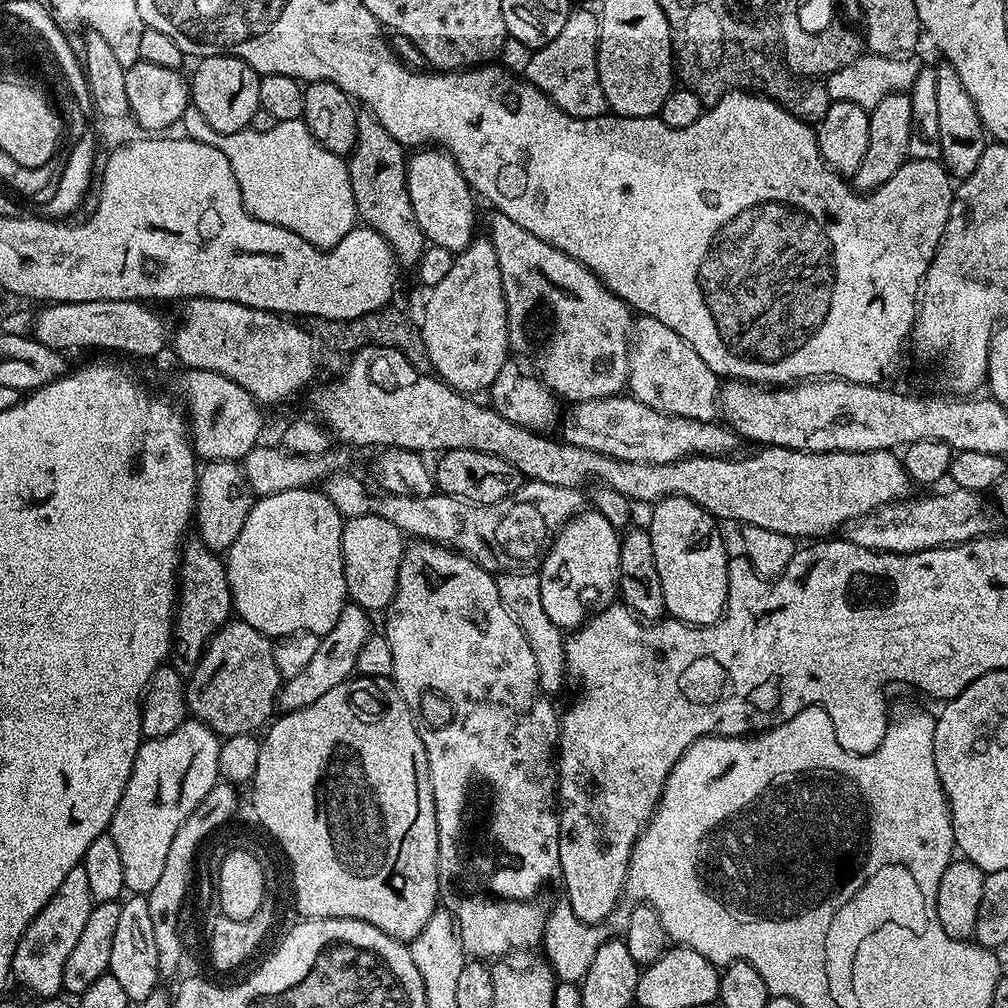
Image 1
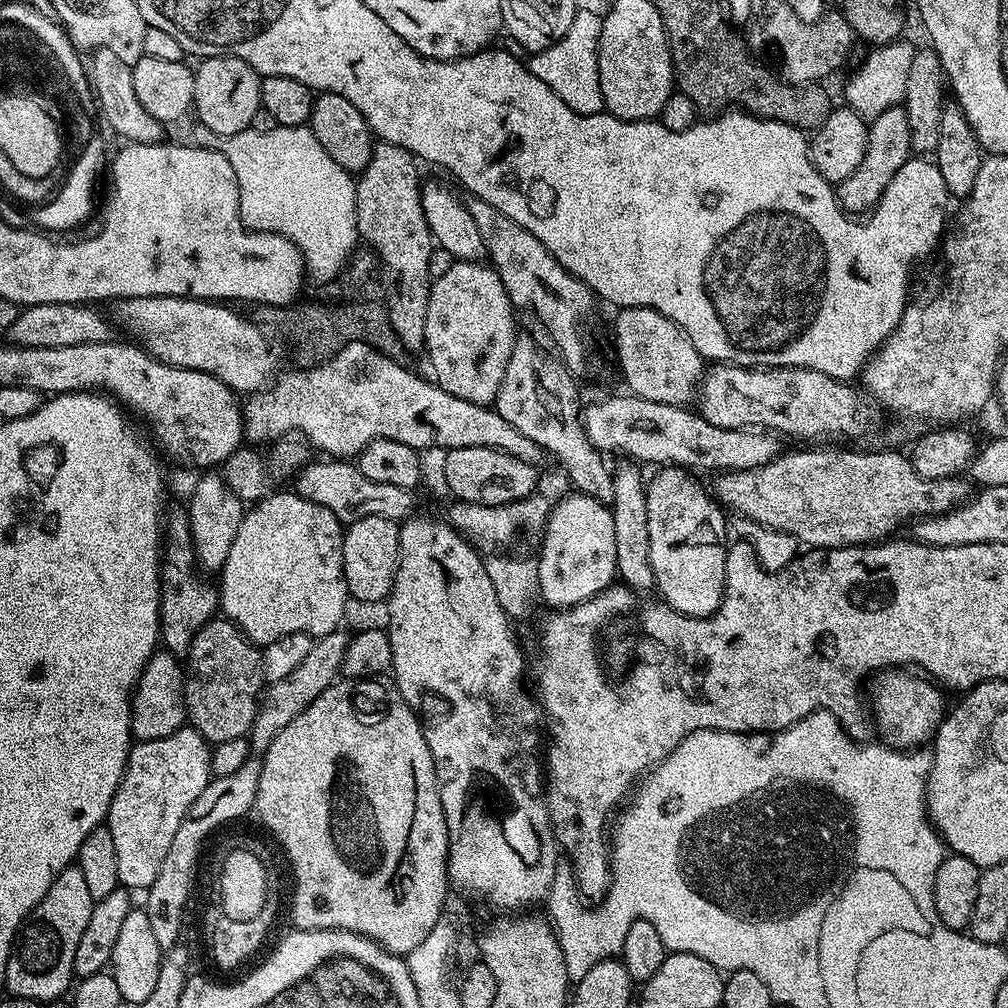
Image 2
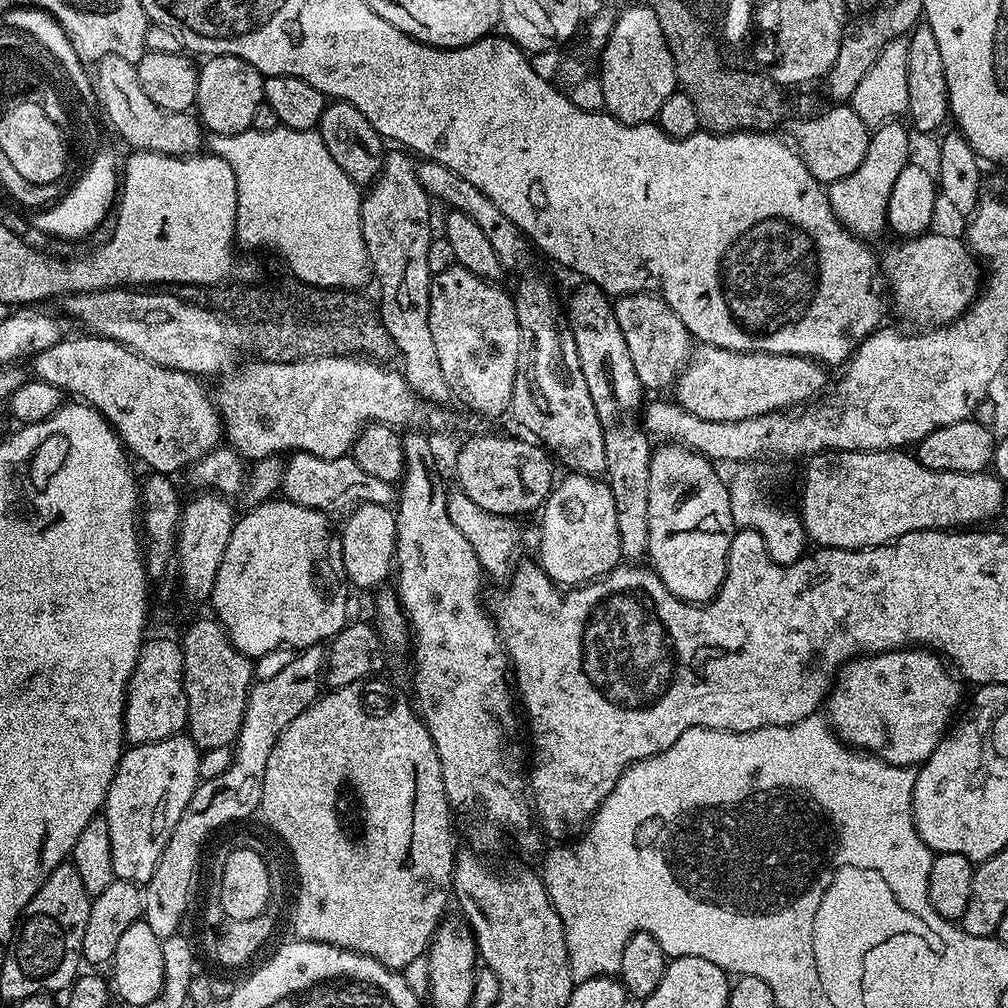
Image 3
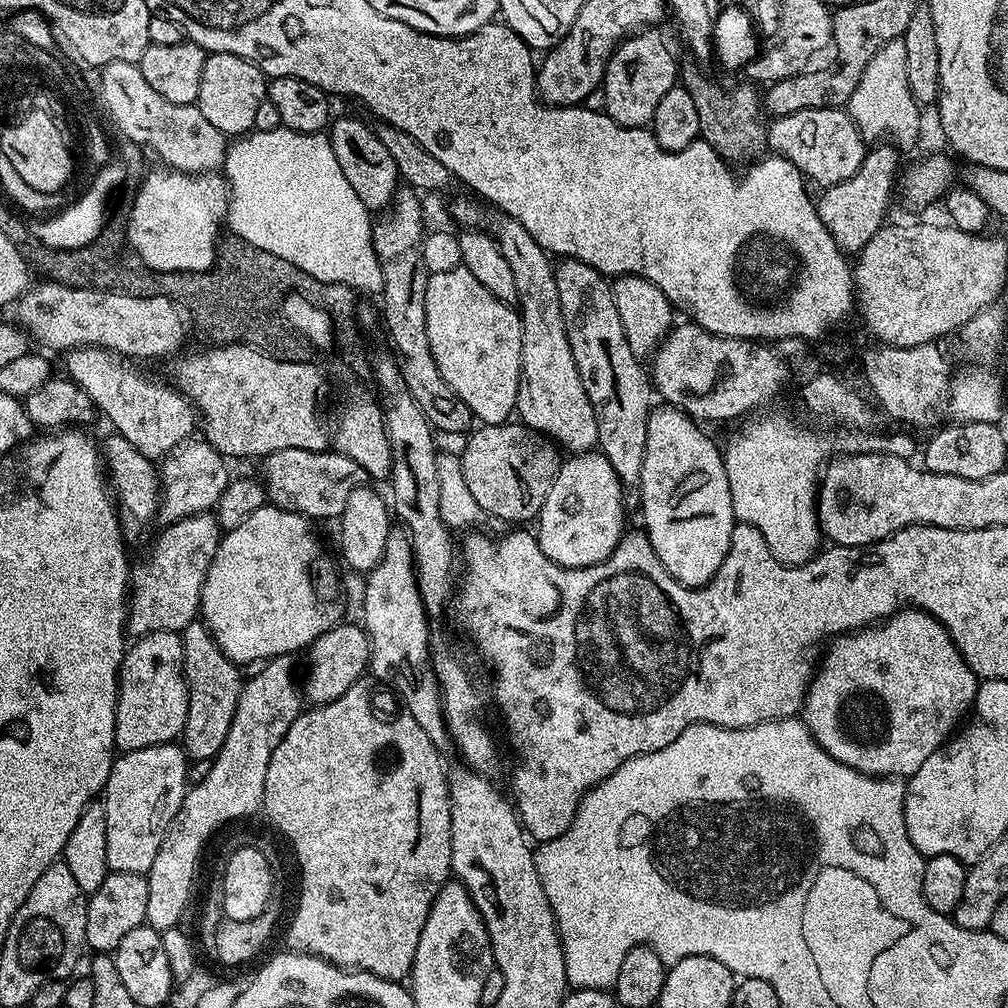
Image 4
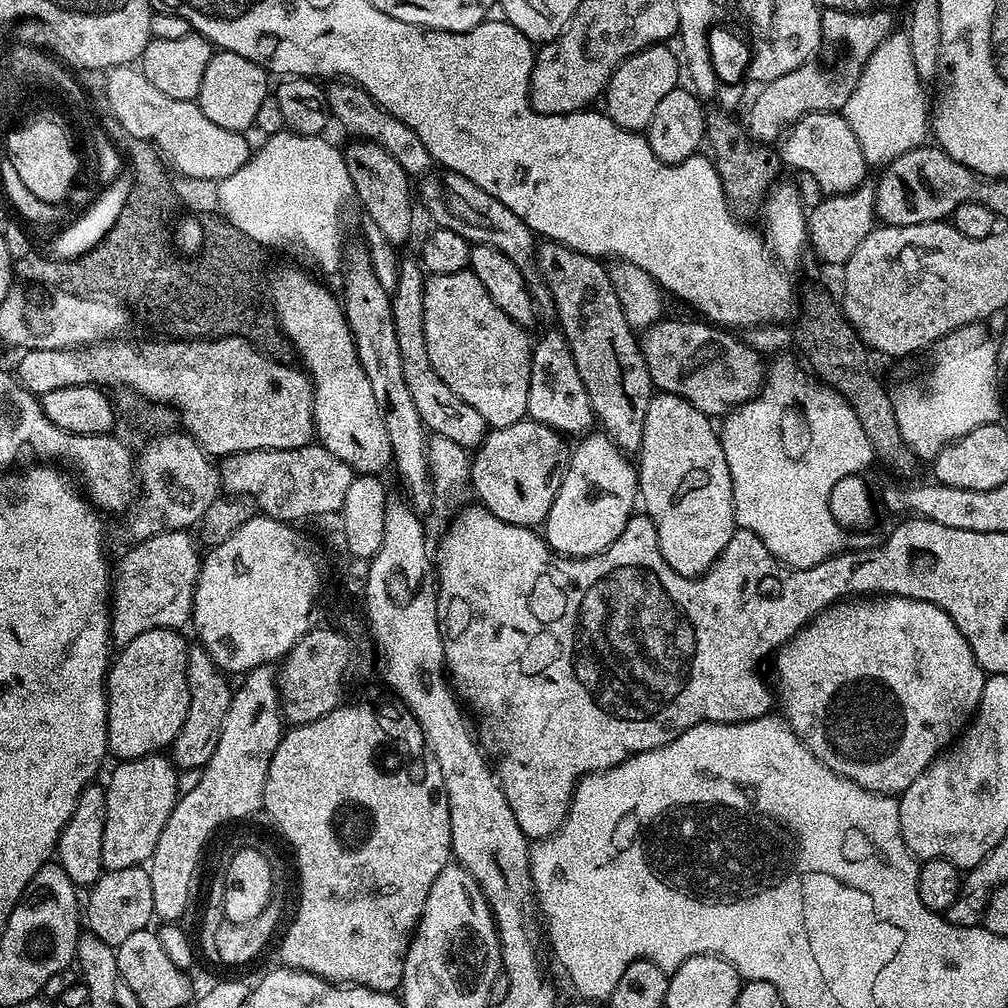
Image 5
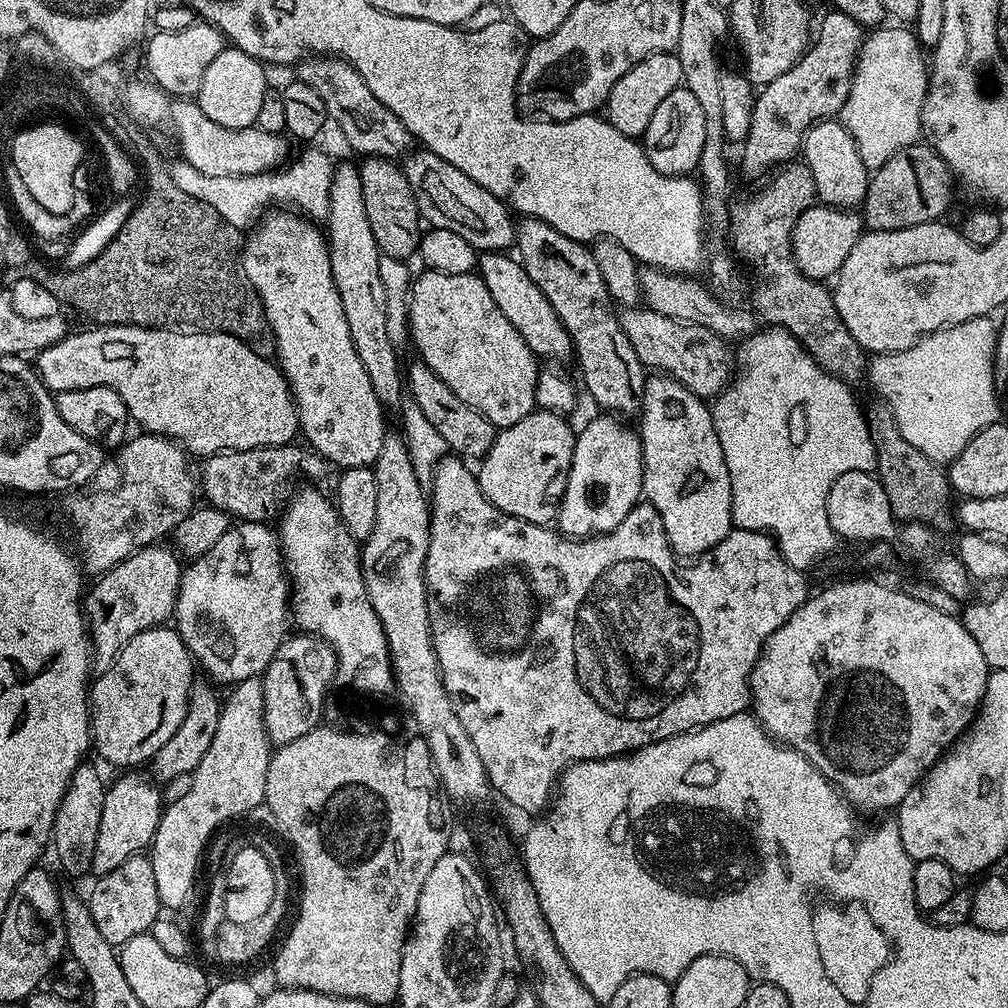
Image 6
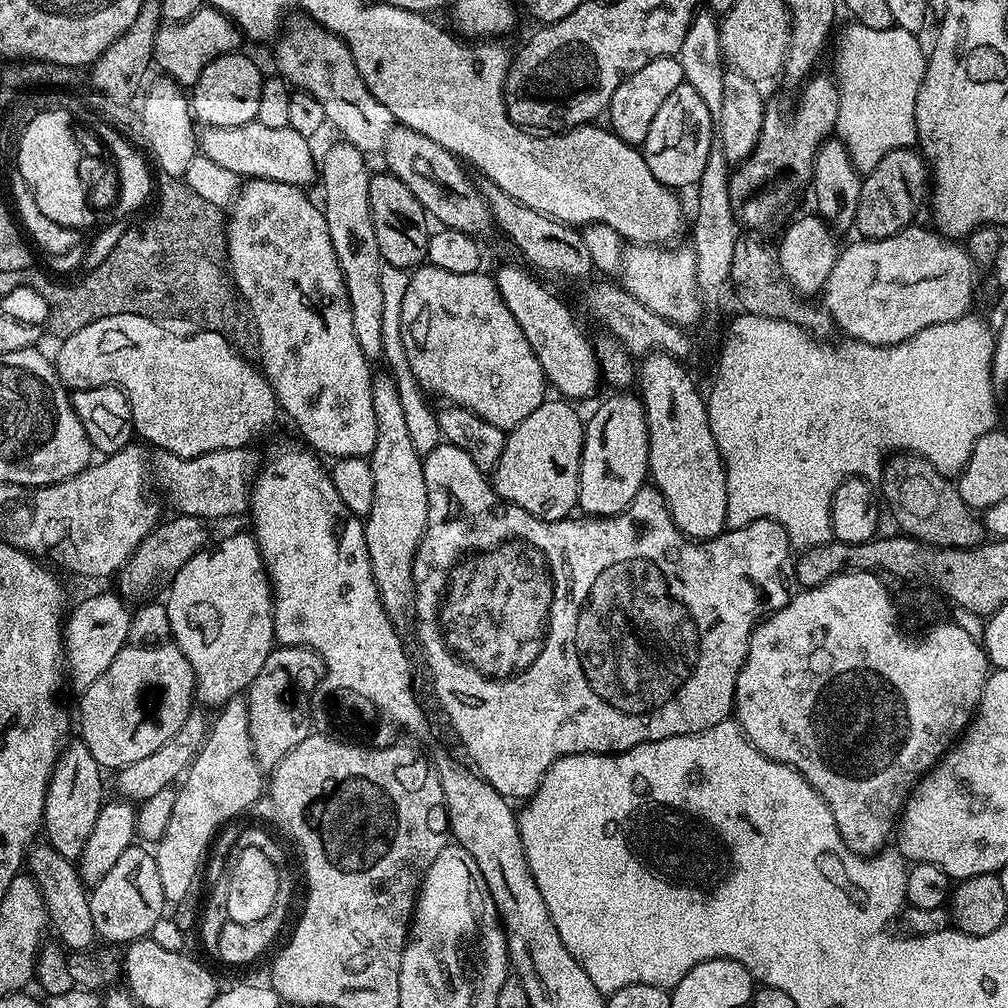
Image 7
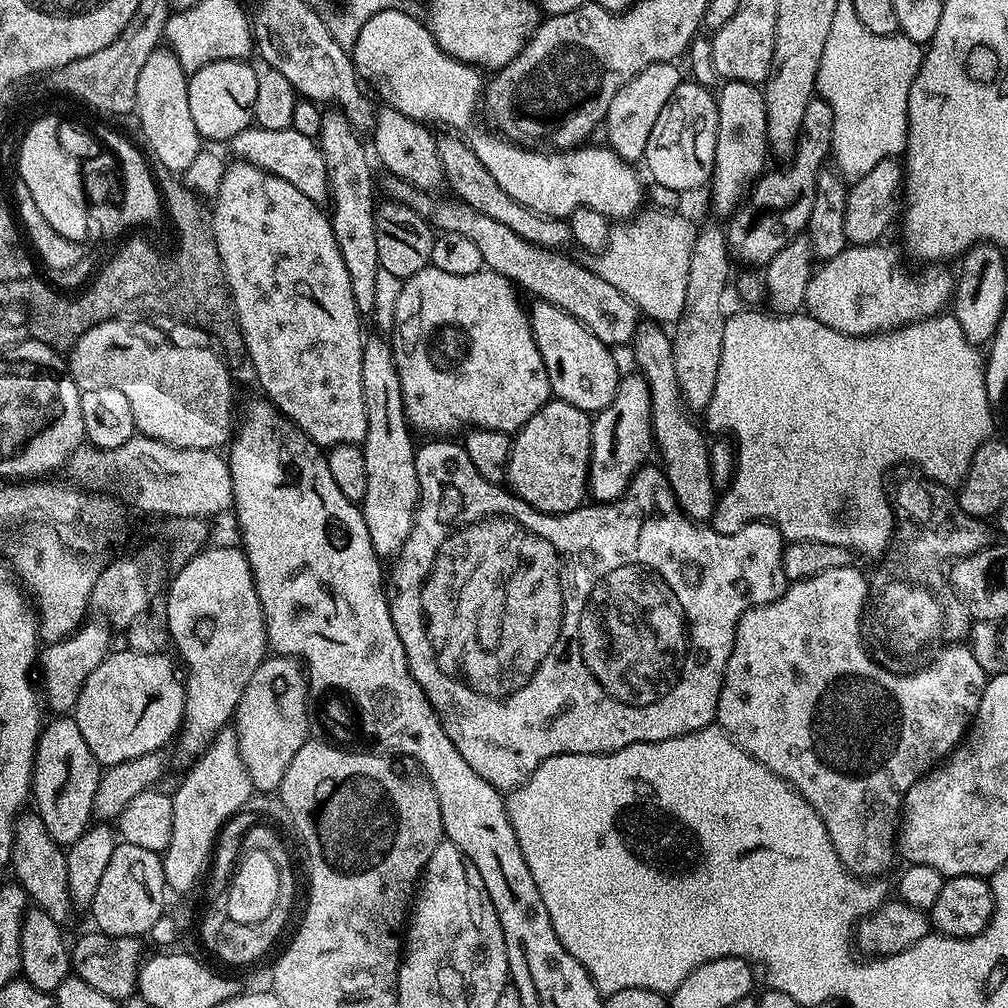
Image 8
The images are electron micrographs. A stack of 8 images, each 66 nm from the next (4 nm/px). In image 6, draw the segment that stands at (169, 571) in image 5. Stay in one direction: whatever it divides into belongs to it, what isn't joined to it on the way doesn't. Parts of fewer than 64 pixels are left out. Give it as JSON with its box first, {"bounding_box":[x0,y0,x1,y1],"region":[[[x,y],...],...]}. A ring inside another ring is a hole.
{"bounding_box":[82,542,182,673],"region":[[[157,542],[154,544],[147,544],[144,548],[139,548],[137,552],[133,552],[132,555],[128,556],[122,562],[118,562],[118,566],[114,566],[110,571],[103,573],[99,577],[100,580],[96,585],[89,587],[87,589],[86,595],[82,600],[82,607],[86,617],[86,623],[88,626],[88,631],[90,633],[90,656],[94,661],[94,668],[97,673],[105,672],[110,665],[114,662],[114,658],[120,652],[122,646],[126,646],[126,642],[130,642],[130,638],[134,638],[134,634],[138,634],[142,630],[147,628],[154,628],[163,625],[165,622],[171,621],[173,619],[174,613],[176,611],[176,599],[178,598],[178,590],[180,589],[180,578],[182,575],[182,562],[181,557],[177,555],[171,547],[163,548],[165,545],[163,543]]]}

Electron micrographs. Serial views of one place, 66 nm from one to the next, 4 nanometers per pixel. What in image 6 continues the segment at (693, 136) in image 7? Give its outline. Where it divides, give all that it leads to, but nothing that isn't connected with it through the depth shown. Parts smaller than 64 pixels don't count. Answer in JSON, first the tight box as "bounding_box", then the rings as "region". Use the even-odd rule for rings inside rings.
{"bounding_box":[642,86,706,176],"region":[[[683,86],[675,88],[670,94],[666,94],[665,100],[654,110],[654,118],[650,118],[650,126],[646,126],[642,137],[644,153],[650,158],[650,166],[667,176],[687,176],[695,173],[700,167],[702,158],[702,146],[706,146],[706,114],[702,114],[702,106],[698,98],[690,94],[690,90]]]}

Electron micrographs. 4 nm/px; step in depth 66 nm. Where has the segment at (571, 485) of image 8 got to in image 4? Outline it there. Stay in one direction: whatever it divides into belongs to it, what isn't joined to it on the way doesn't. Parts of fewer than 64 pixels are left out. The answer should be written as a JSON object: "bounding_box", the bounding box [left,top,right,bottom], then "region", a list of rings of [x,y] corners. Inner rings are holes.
{"bounding_box":[459,422,562,521],"region":[[[519,422],[485,424],[477,427],[468,438],[459,458],[462,478],[466,478],[466,487],[474,494],[474,502],[478,502],[489,517],[535,521],[562,463],[557,445]]]}

